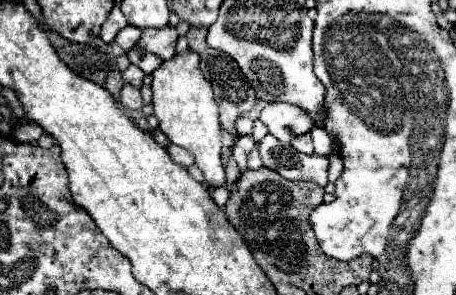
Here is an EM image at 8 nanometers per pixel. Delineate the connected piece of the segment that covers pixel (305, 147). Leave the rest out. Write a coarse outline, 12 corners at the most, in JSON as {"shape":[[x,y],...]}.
{"shape":[[311,133],[293,137],[291,145],[301,153],[313,153]]}

